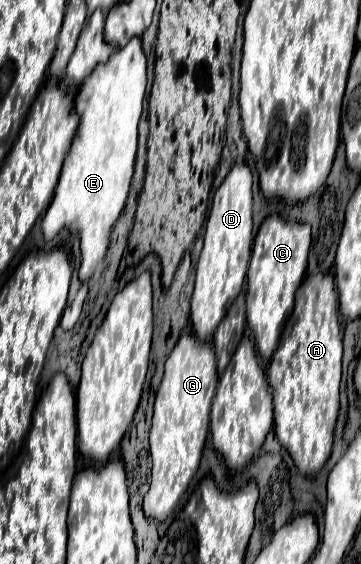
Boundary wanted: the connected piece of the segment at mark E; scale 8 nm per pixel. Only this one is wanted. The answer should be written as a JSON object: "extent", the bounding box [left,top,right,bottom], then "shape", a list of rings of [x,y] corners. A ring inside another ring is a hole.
{"extent":[41,38,147,282],"shape":[[[131,38],[127,46],[117,48],[105,64],[99,64],[95,68],[95,72],[81,84],[81,90],[75,98],[75,112],[79,116],[77,134],[67,152],[67,158],[59,176],[59,184],[55,188],[55,198],[41,226],[43,226],[43,234],[47,242],[53,240],[65,228],[79,234],[81,254],[83,254],[81,270],[79,270],[81,282],[87,282],[91,274],[95,272],[97,264],[105,258],[113,226],[119,220],[125,208],[127,196],[129,196],[131,178],[135,172],[135,158],[137,158],[137,124],[143,112],[145,88],[147,88],[147,58],[141,50],[141,38]]]}

